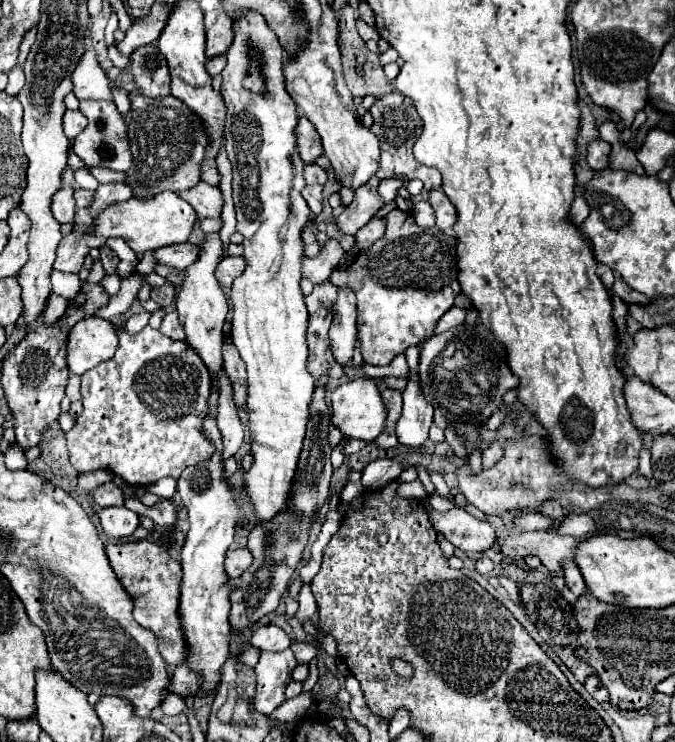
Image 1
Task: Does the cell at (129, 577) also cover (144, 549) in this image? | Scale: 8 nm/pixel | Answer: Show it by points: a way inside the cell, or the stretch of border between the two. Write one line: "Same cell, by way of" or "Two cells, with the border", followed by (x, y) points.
Same cell, by way of (129, 562)

